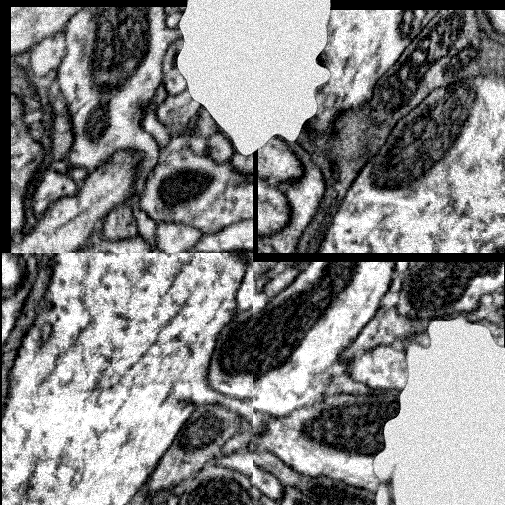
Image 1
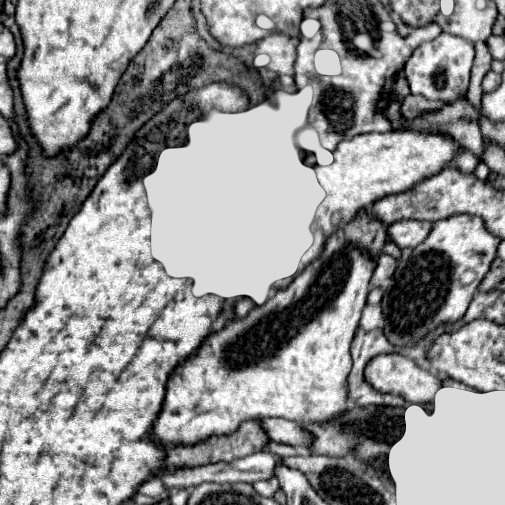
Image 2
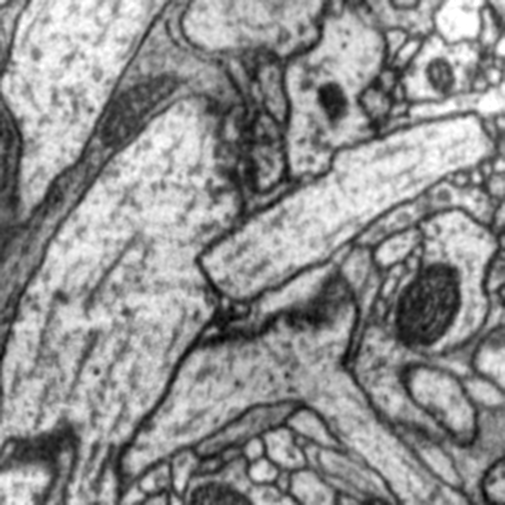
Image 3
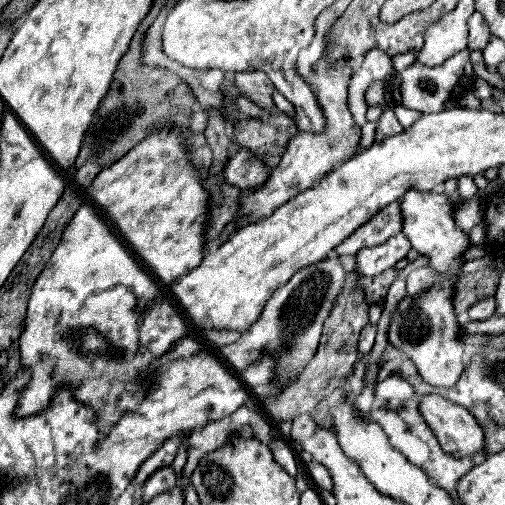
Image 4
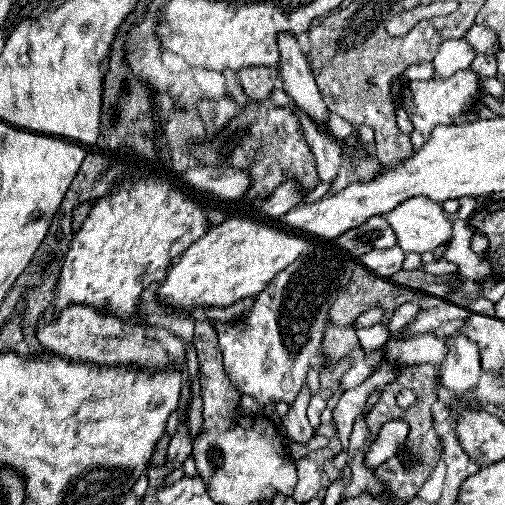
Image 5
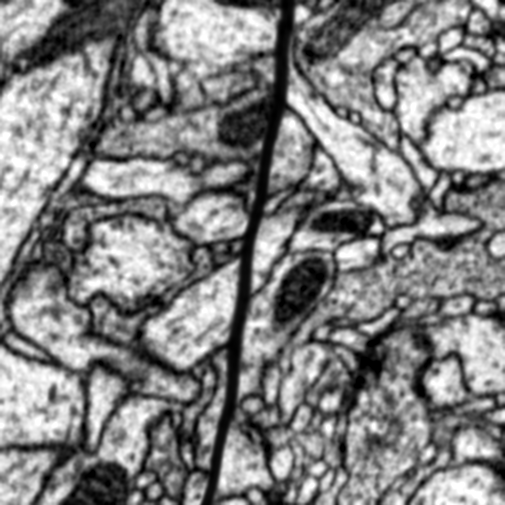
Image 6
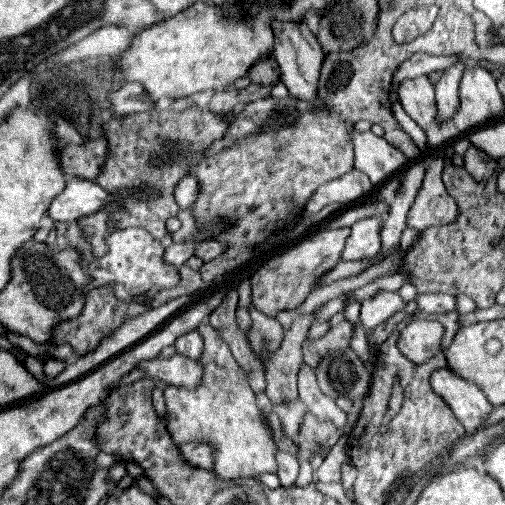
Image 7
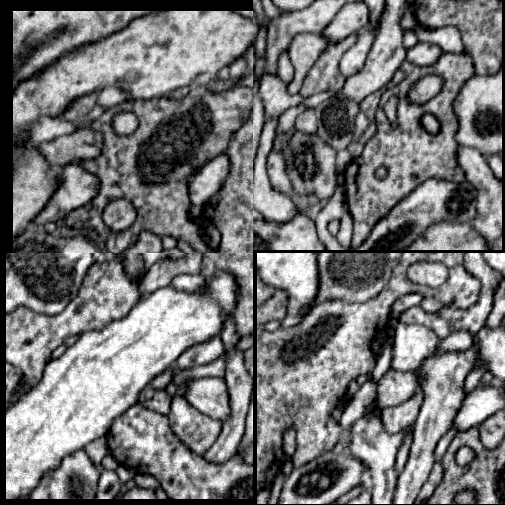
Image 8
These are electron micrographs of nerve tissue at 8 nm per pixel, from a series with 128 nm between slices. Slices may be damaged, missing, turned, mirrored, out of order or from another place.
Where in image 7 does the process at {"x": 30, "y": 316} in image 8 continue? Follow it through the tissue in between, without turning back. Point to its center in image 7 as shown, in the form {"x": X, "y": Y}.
{"x": 105, "y": 312}

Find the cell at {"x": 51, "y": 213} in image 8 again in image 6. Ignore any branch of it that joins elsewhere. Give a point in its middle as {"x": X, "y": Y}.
{"x": 109, "y": 180}

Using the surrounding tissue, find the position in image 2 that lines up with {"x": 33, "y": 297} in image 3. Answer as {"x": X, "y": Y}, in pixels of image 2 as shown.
{"x": 31, "y": 311}

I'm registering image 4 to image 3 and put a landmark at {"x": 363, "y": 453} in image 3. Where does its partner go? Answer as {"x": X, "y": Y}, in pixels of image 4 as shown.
{"x": 356, "y": 463}

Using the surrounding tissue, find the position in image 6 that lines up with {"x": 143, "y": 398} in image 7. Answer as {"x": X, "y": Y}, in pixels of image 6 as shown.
{"x": 163, "y": 418}

